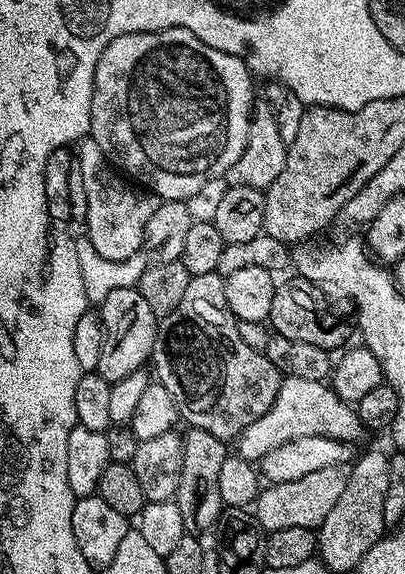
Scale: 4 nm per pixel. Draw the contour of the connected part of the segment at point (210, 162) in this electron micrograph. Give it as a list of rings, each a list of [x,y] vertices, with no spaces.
[[[186,28],[118,36],[106,44],[94,72],[90,136],[109,163],[133,183],[165,202],[182,202],[194,196],[206,180],[225,177],[230,164],[242,156],[248,123],[254,114],[252,82],[253,75],[238,56],[202,44]]]

